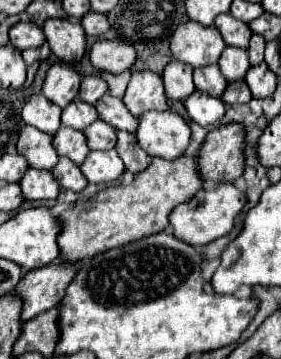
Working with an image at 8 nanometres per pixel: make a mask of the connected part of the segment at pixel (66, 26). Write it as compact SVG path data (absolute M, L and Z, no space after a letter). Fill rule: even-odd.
M47 20L45 26L45 36L47 42L51 46L51 52L67 62L67 64L77 64L83 54L85 54L85 46L87 46L87 38L83 32L81 24L73 24L69 20Z

